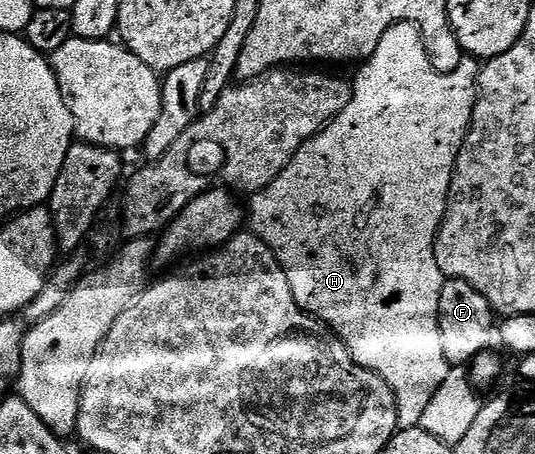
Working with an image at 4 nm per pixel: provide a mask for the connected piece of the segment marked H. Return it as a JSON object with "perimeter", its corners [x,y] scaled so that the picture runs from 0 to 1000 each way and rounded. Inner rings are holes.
{"perimeter":[[[750,46],[718,68],[710,95],[703,95],[703,112],[695,112],[688,132],[675,137],[671,152],[677,154],[658,170],[650,236],[643,236],[643,244],[636,244],[630,262],[619,267],[607,284],[568,313],[561,333],[553,333],[550,348],[535,361],[531,379],[488,419],[492,425],[473,427],[477,434],[467,443],[467,460],[464,452],[464,504],[480,522],[488,522],[490,533],[516,562],[531,606],[538,606],[538,632],[546,632],[546,650],[559,676],[622,729],[645,756],[667,804],[723,839],[740,879],[746,945],[778,945],[789,934],[800,888],[815,870],[817,857],[830,844],[845,811],[837,791],[830,791],[830,756],[822,756],[819,687],[830,612],[815,579],[811,537],[819,502],[834,480],[834,441],[841,427],[849,361],[871,304],[871,291],[879,286],[886,231],[893,222],[897,143],[888,128],[871,121],[852,156],[819,161],[804,134],[804,115],[796,108],[796,93],[789,88],[785,66],[770,51]]]}

